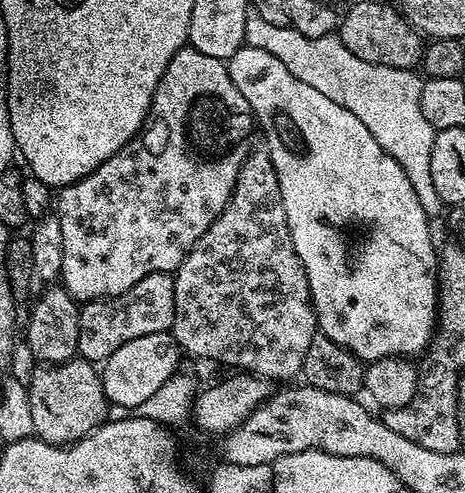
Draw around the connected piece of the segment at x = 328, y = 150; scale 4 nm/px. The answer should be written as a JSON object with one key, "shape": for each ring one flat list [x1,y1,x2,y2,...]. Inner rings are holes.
{"shape":[[244,46,230,56,228,67,232,82,236,82,236,90,244,94,248,106,254,111,255,121,260,125,261,131,262,128,266,131,265,147,270,153,272,166,278,175,280,194,284,198,284,214,288,214,288,226,292,234,292,246,306,271,310,287,310,302,314,306,321,335,336,342,341,348,347,348,353,356,357,356,363,362,406,358,411,355,409,352,424,350,426,352,428,348,426,343,429,342,434,328,436,332,436,321,439,319,438,252,434,249,434,236,430,233,431,217,424,210,424,206,420,206,416,190,412,182,408,182,402,167,387,152,382,151,376,138,368,134,368,126,364,126,364,122,360,122,360,118,356,118,352,110,348,110,343,104,332,102,332,98,324,98,324,94,320,94,320,90,312,90,308,82,300,82,300,78,290,73,288,66,284,66,284,62,280,62,266,50]]}

